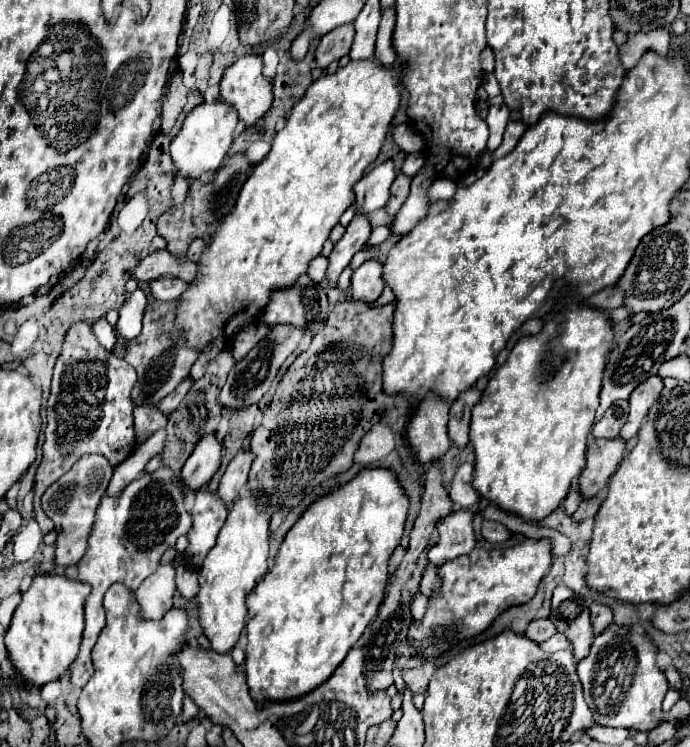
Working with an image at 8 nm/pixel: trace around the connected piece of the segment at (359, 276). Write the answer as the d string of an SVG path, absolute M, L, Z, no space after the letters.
M366 260L358 266L352 274L352 298L362 302L374 302L382 294L384 282L384 268L380 260Z

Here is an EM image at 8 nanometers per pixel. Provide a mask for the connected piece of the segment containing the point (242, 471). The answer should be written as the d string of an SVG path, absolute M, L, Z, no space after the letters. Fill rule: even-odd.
M242 448L228 464L222 480L220 480L220 488L218 488L218 494L220 498L224 500L226 506L230 506L240 490L244 488L244 484L248 482L248 474L250 474L250 466L252 466L252 460L254 460L254 452L250 448Z

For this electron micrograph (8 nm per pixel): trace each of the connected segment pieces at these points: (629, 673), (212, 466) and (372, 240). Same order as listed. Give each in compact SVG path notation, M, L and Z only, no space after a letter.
M606 628L592 642L590 654L578 662L578 678L584 686L584 700L592 710L594 718L602 726L614 728L636 728L636 730L652 730L660 720L668 720L662 714L662 700L668 692L668 680L662 670L656 666L658 650L648 634L638 634L630 628Z
M208 434L208 438L202 438L196 444L196 450L186 460L180 476L188 490L198 490L202 484L206 484L216 470L220 468L222 460L222 442L216 438L216 434Z
M379 226L372 229L371 236L367 242L368 246L376 246L388 239L390 235L389 226Z

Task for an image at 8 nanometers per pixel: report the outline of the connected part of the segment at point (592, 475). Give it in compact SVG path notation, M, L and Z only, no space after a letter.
M618 436L614 440L590 440L586 448L586 466L578 478L580 492L588 496L596 496L602 488L606 488L608 480L616 472L626 452L626 442Z

